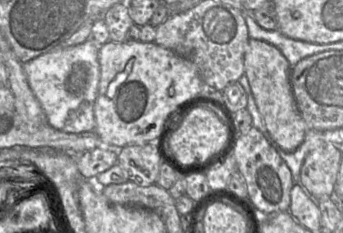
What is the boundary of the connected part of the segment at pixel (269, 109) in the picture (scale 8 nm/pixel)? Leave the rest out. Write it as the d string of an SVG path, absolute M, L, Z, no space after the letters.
M249 38L244 53L244 73L270 136L287 153L295 152L298 149L308 130L292 92L291 70L292 67L288 60L277 47Z

